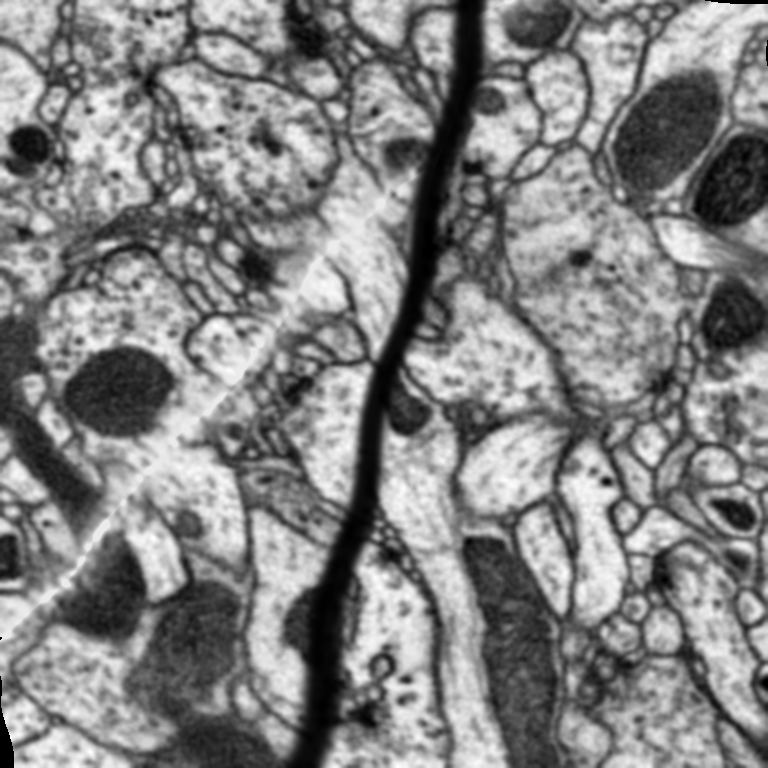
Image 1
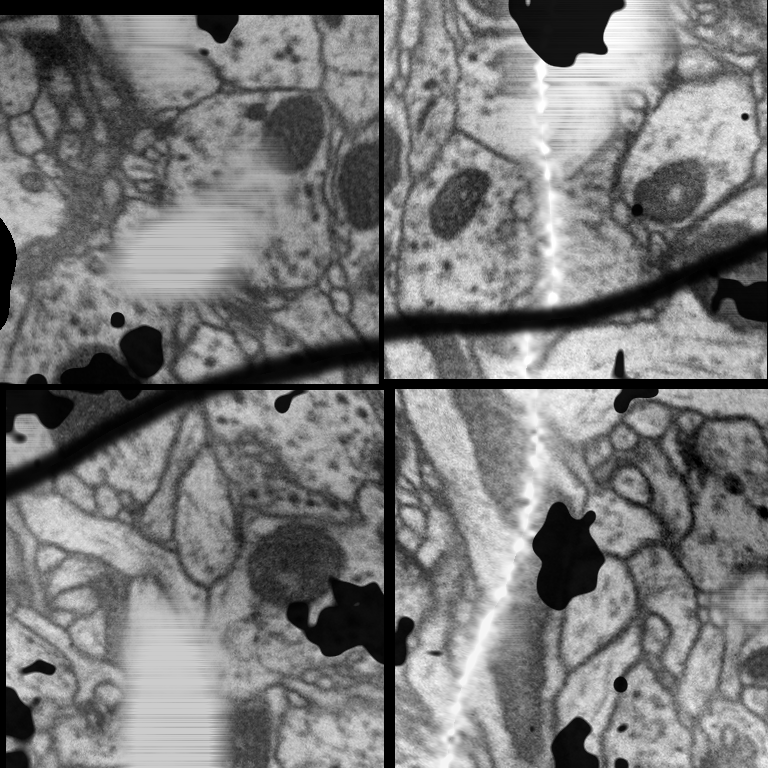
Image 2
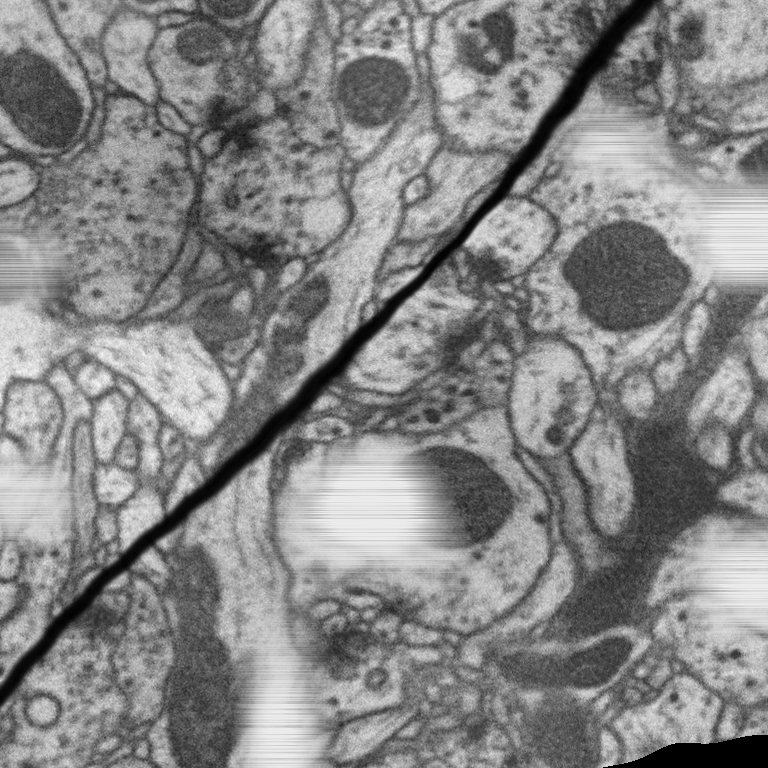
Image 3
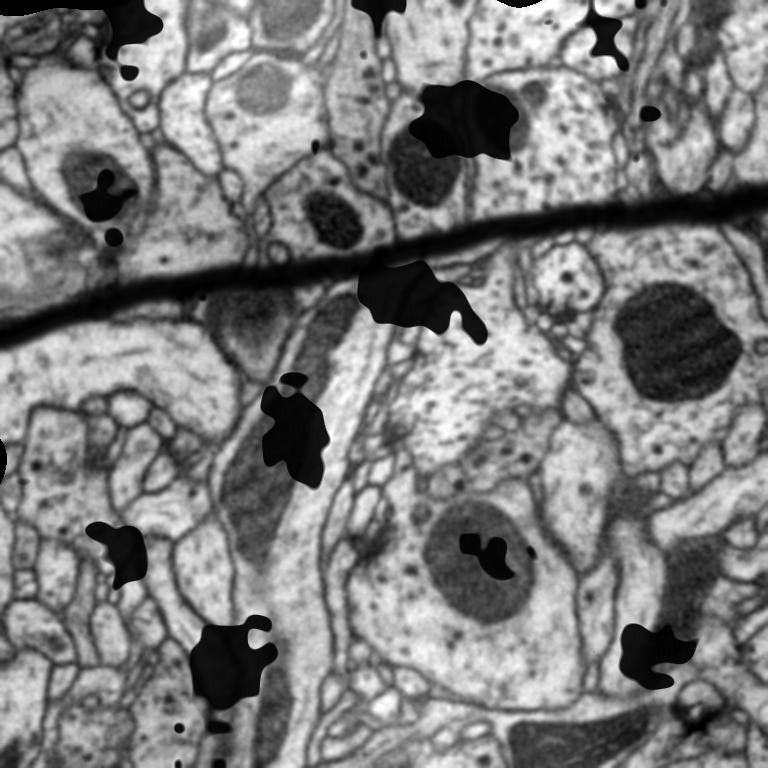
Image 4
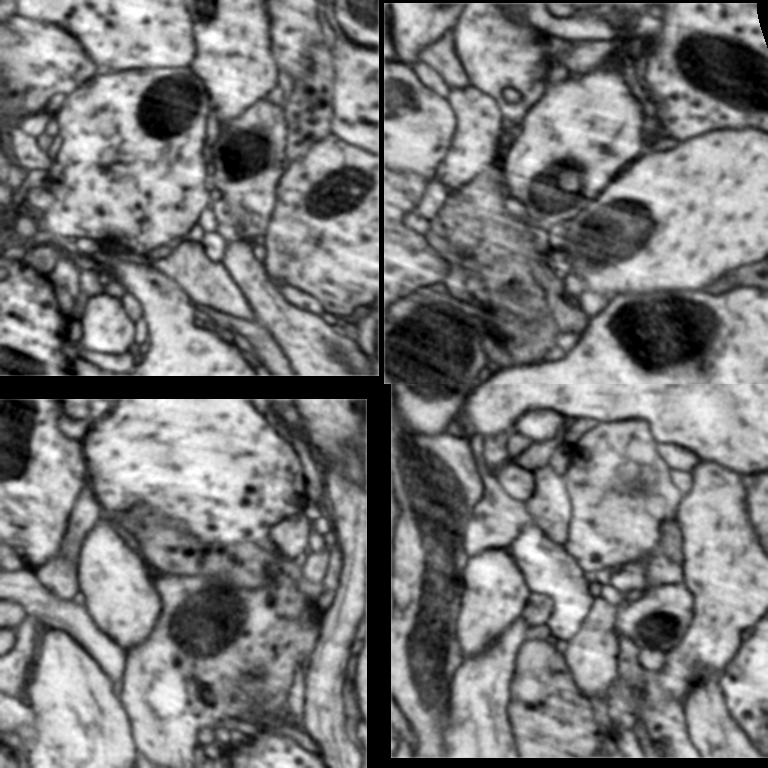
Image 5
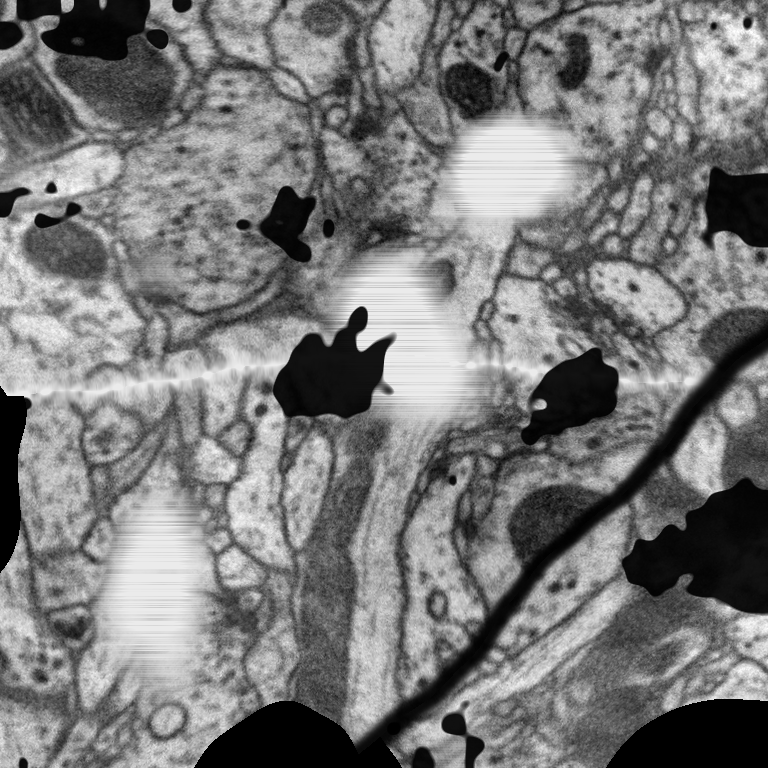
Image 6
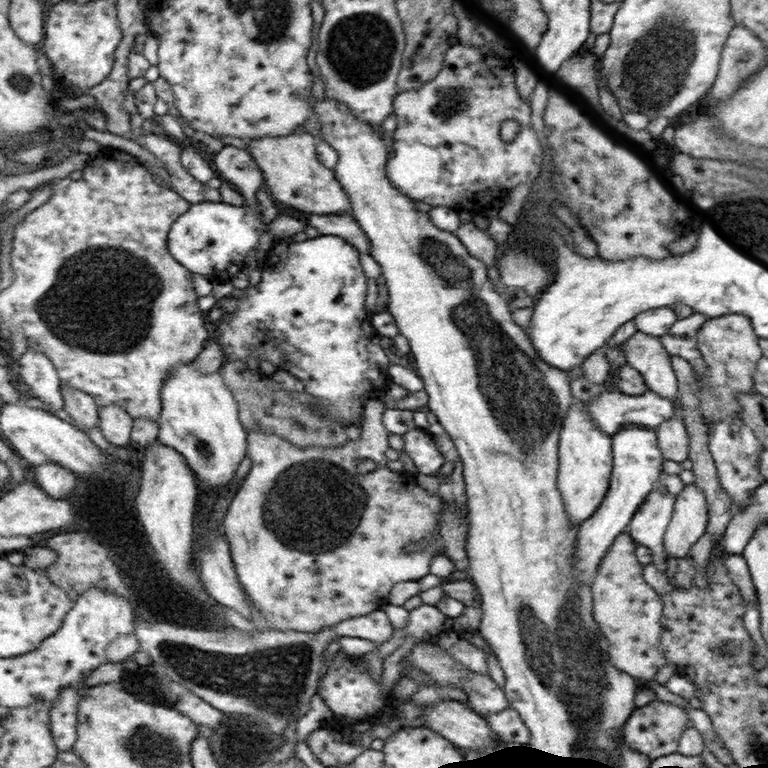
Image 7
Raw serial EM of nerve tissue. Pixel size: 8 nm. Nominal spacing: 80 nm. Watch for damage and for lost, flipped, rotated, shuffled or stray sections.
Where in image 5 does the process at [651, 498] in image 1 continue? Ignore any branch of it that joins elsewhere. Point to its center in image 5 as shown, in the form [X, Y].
[549, 506]

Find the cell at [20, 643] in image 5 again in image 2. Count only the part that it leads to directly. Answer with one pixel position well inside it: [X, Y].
[88, 634]

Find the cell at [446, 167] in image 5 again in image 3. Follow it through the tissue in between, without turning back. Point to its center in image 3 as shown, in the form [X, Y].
[129, 35]

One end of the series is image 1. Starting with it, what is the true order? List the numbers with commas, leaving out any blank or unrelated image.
1, 6, 3, 7, 4, 2, 5

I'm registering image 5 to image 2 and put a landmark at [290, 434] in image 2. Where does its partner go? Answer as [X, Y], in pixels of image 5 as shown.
[195, 484]

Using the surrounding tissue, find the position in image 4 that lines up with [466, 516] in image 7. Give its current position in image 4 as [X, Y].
[325, 596]

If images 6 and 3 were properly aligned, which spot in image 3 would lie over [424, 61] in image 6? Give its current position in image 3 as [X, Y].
[313, 67]

